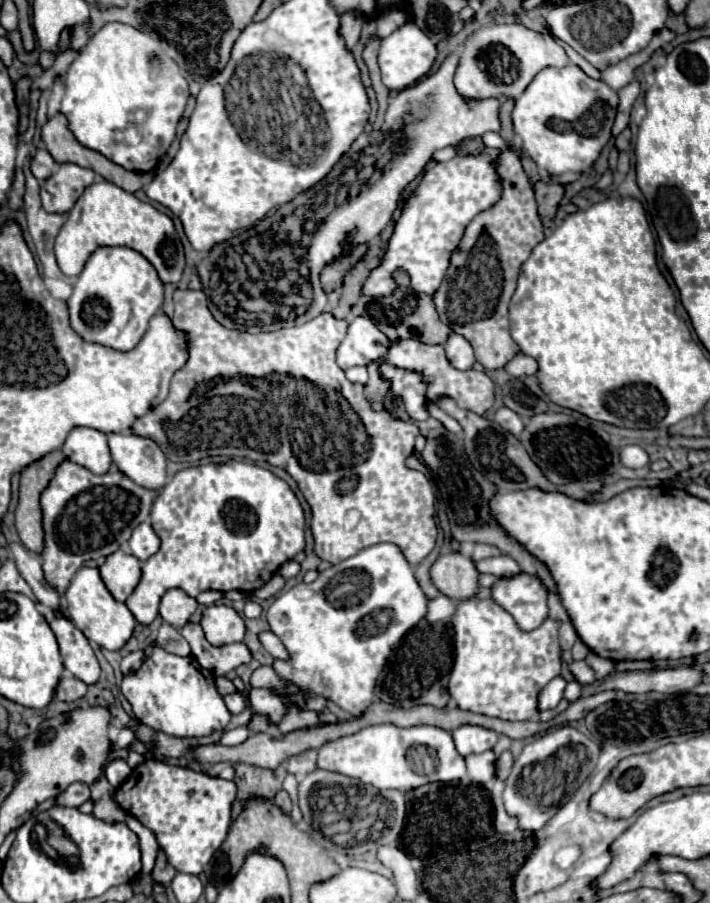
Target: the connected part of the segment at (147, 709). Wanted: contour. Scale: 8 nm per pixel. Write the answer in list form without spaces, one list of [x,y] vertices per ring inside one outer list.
[[[159,646],[147,650],[143,666],[123,678],[121,692],[131,702],[133,714],[141,724],[171,736],[201,738],[213,730],[223,730],[231,718],[223,696],[215,688],[215,676],[211,676],[193,656],[181,658]]]

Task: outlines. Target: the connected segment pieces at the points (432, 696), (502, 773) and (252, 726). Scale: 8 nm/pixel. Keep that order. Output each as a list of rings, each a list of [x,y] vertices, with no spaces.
[[[419,622],[403,636],[403,640],[389,656],[383,670],[383,680],[379,682],[379,700],[399,708],[411,708],[417,704],[431,704],[431,706],[443,708],[449,702],[447,680],[449,680],[451,668],[453,668],[451,624],[445,626],[443,622],[437,622],[437,624]]]
[[[505,750],[505,752],[497,758],[495,768],[497,768],[497,776],[499,776],[501,780],[505,780],[505,778],[511,774],[511,768],[513,768],[513,754],[511,754],[509,750]]]
[[[253,712],[253,714],[251,714],[251,718],[249,718],[249,722],[247,722],[247,730],[249,730],[251,734],[267,732],[271,726],[273,726],[273,724],[271,724],[271,720],[267,720],[267,716],[257,714],[257,712]]]

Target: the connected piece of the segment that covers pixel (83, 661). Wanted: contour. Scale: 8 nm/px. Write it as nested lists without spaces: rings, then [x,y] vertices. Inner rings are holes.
[[[51,616],[49,628],[59,642],[63,666],[85,684],[95,684],[99,678],[99,662],[83,632],[67,616]]]

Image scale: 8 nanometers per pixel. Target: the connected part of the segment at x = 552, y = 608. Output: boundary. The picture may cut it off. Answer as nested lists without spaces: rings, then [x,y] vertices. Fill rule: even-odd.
[[[555,592],[549,594],[549,616],[551,616],[553,620],[557,620],[557,622],[569,620],[569,614],[567,614],[567,610],[563,608],[563,604],[561,604],[561,600],[559,600],[559,596],[557,596]]]

